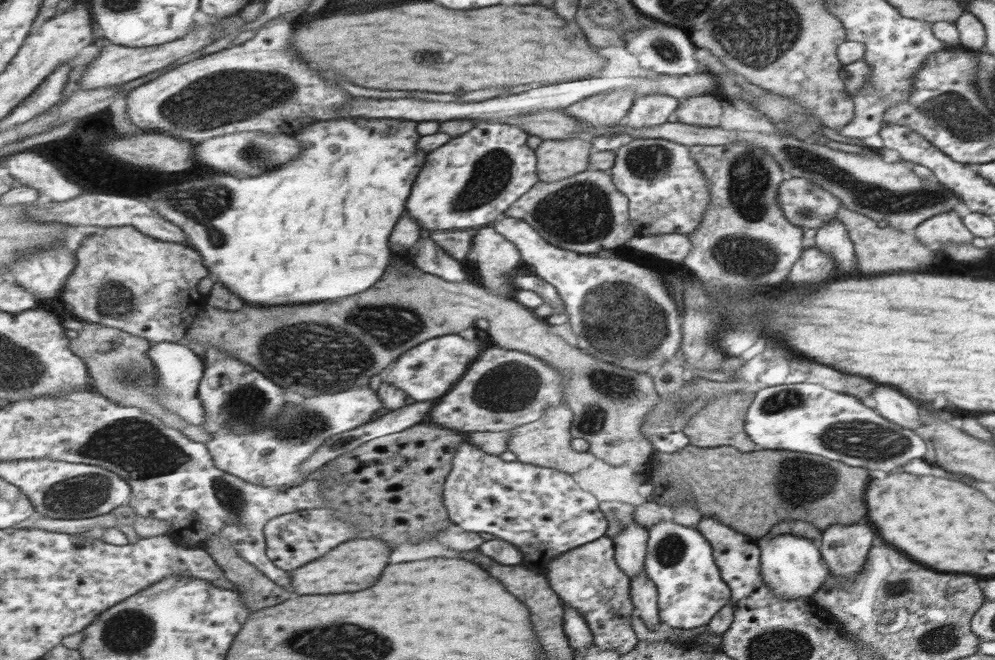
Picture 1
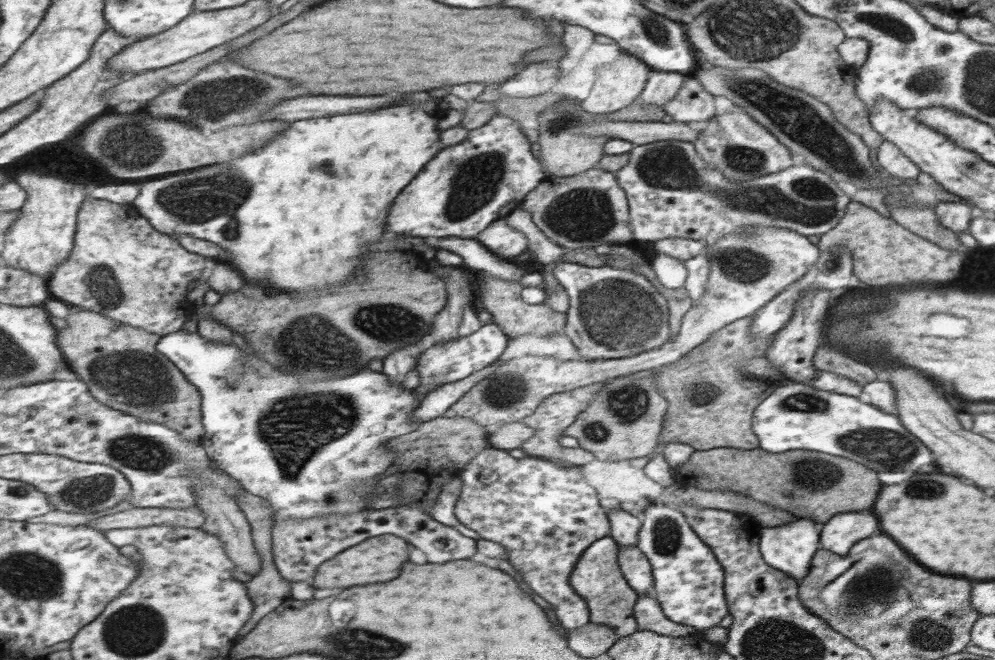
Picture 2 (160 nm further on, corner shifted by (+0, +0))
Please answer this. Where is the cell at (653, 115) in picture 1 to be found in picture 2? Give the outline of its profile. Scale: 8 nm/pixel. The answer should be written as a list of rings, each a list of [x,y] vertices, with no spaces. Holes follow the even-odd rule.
[[[653,71],[646,79],[643,90],[638,94],[638,100],[648,105],[661,107],[680,89],[685,76],[677,72]]]

